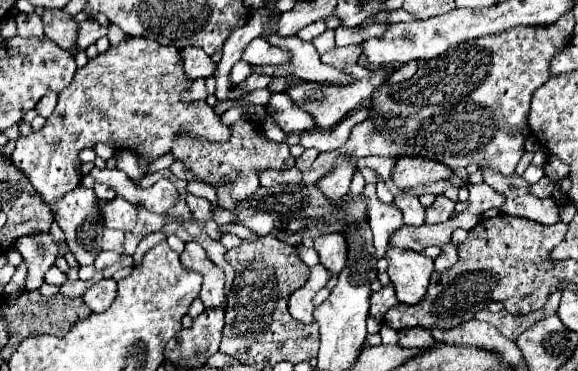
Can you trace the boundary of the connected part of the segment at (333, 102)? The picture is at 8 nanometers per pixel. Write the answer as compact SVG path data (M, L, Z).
M377 69L375 75L371 79L365 79L365 81L353 81L349 85L327 85L327 83L303 83L303 85L297 85L297 87L289 87L287 89L287 95L295 101L295 105L299 105L305 113L309 113L311 117L315 117L315 127L317 129L333 129L337 123L341 123L355 107L359 107L367 97L373 95L375 87L381 85L387 75L391 75L393 71L391 69Z

